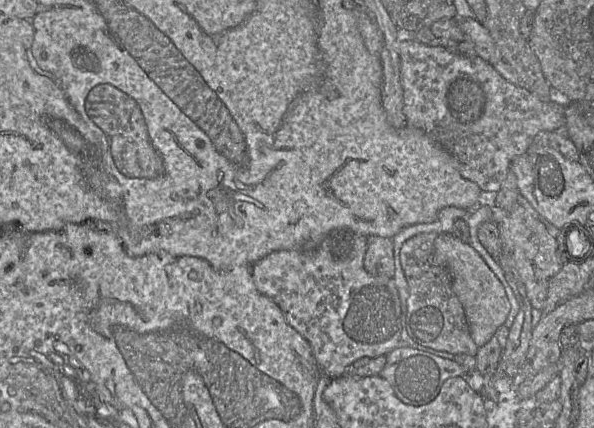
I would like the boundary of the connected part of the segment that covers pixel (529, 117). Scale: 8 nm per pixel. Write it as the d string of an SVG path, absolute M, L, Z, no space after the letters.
M397 39L396 47L400 57L400 76L403 88L403 113L406 118L406 125L422 130L436 144L448 152L457 161L461 176L464 179L477 184L483 192L498 192L502 182L507 176L510 165L515 158L524 154L527 149L542 136L542 134L552 131L562 131L565 126L565 110L567 105L565 100L561 98L542 100L537 95L505 80L494 67L478 55L475 57L463 57L451 53L443 47L427 46L413 40L398 41Z

